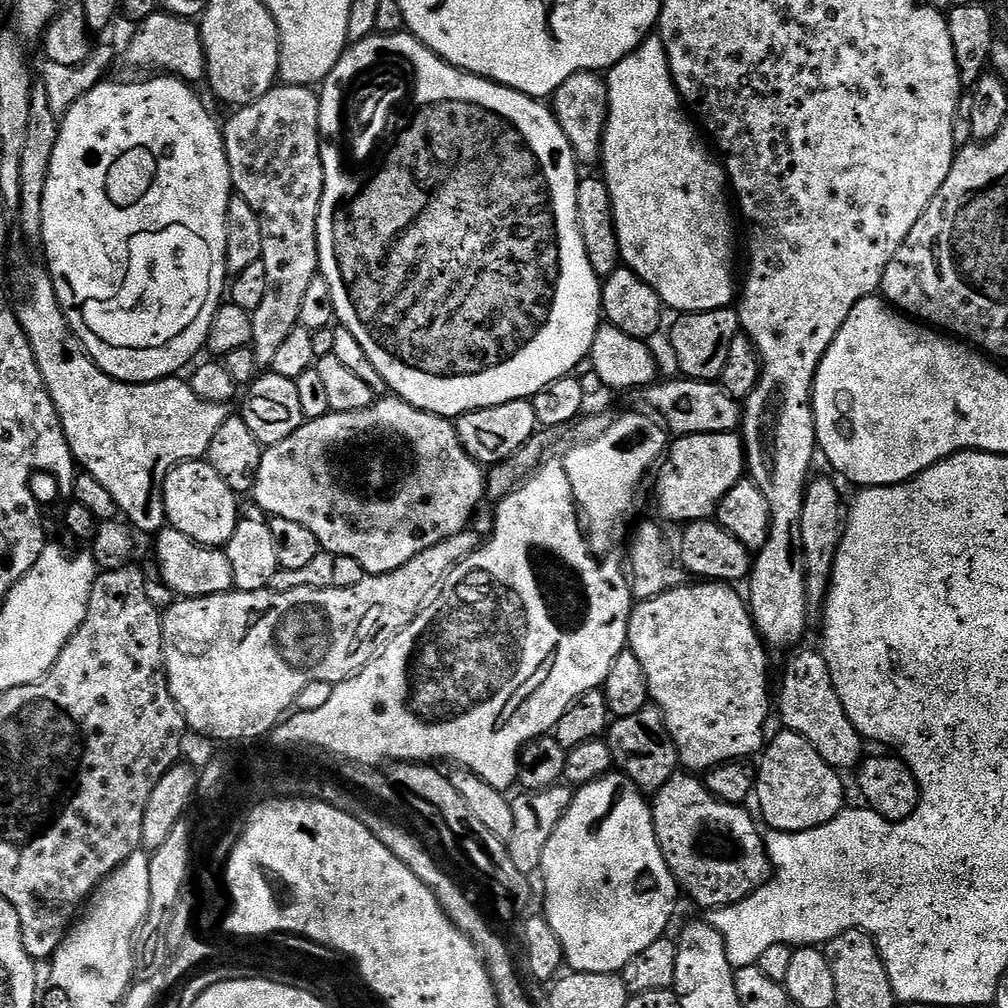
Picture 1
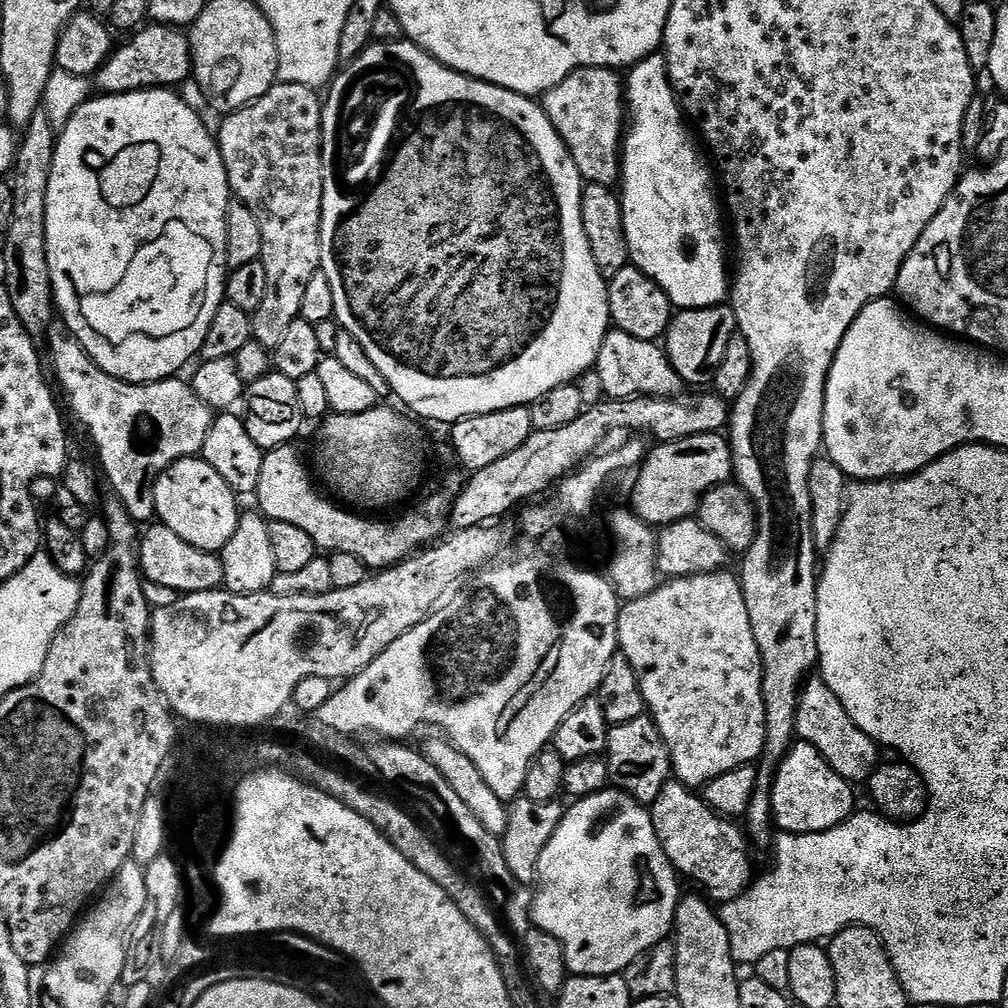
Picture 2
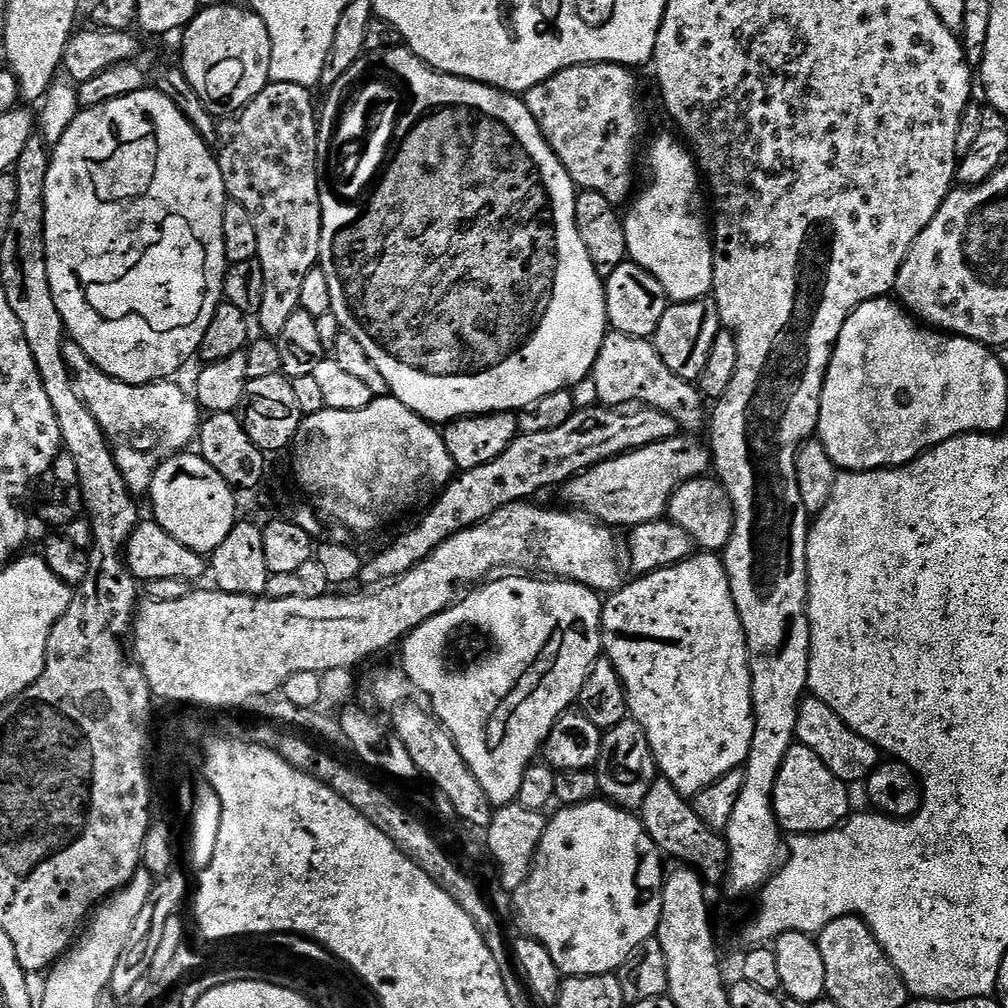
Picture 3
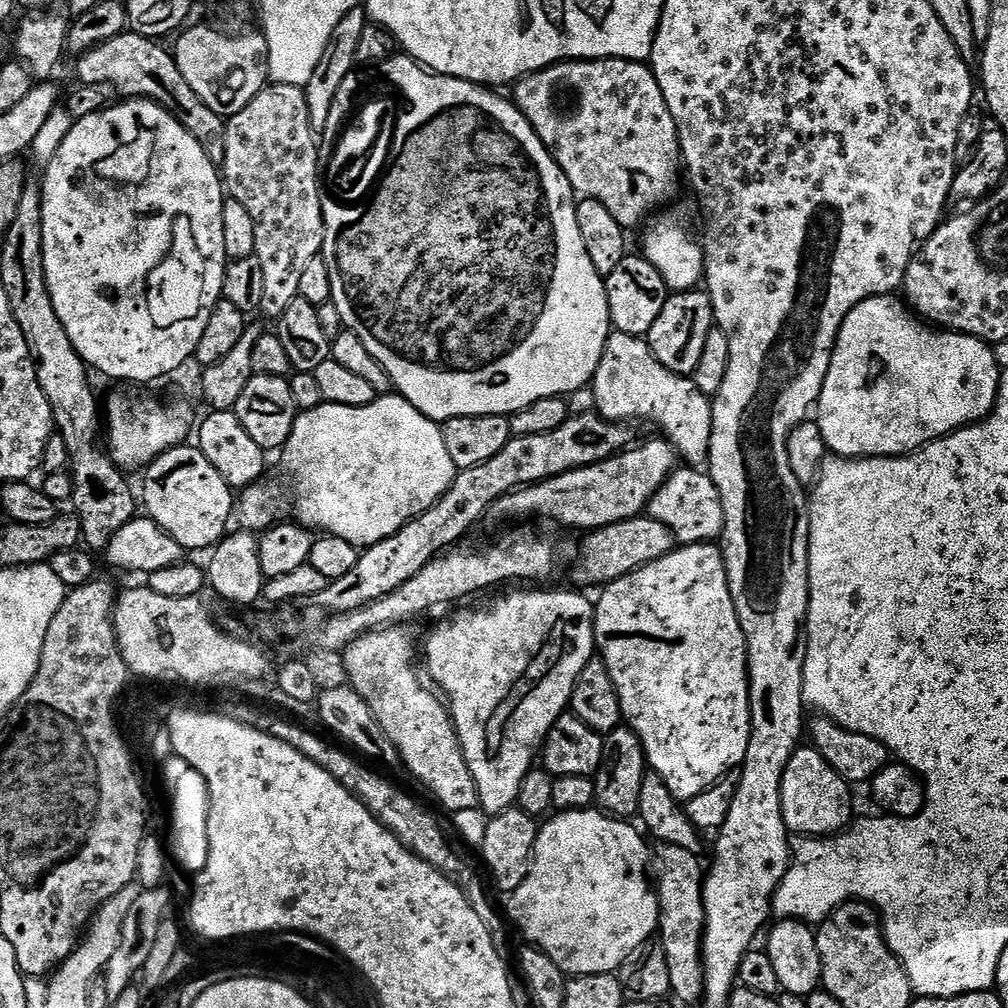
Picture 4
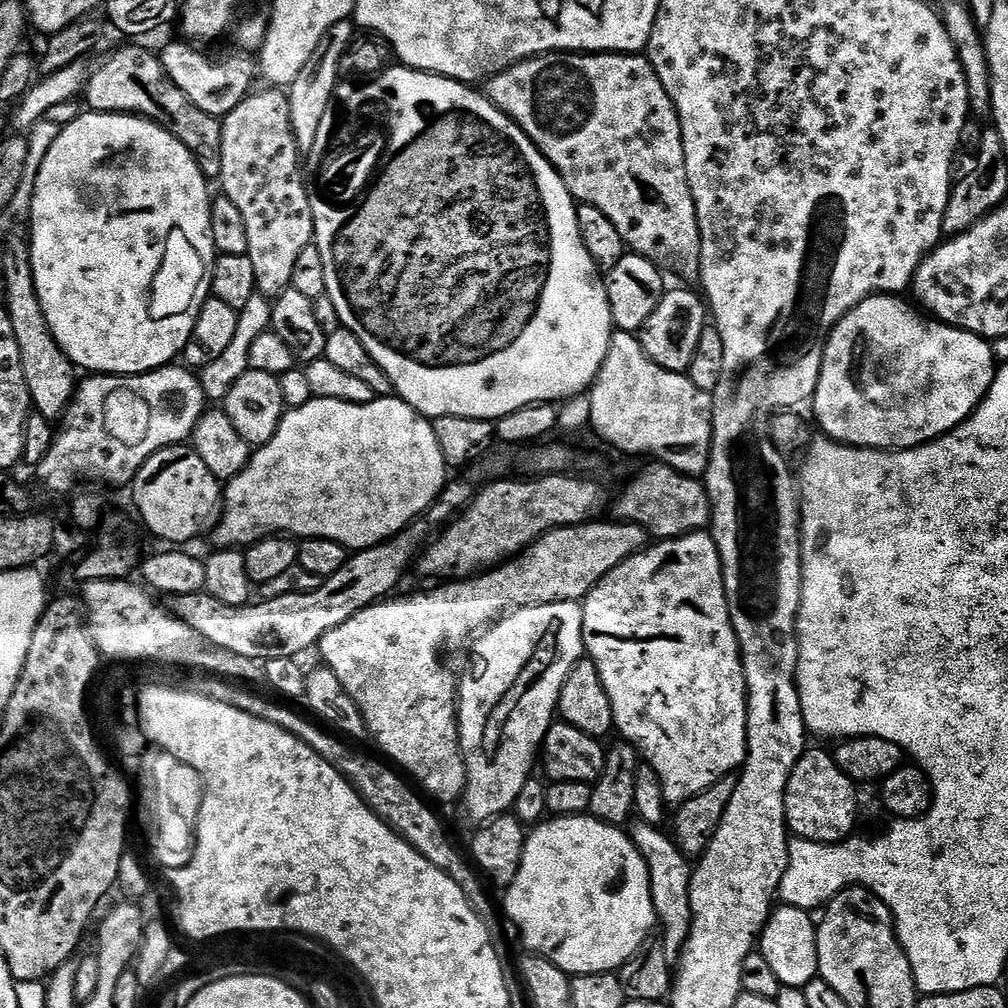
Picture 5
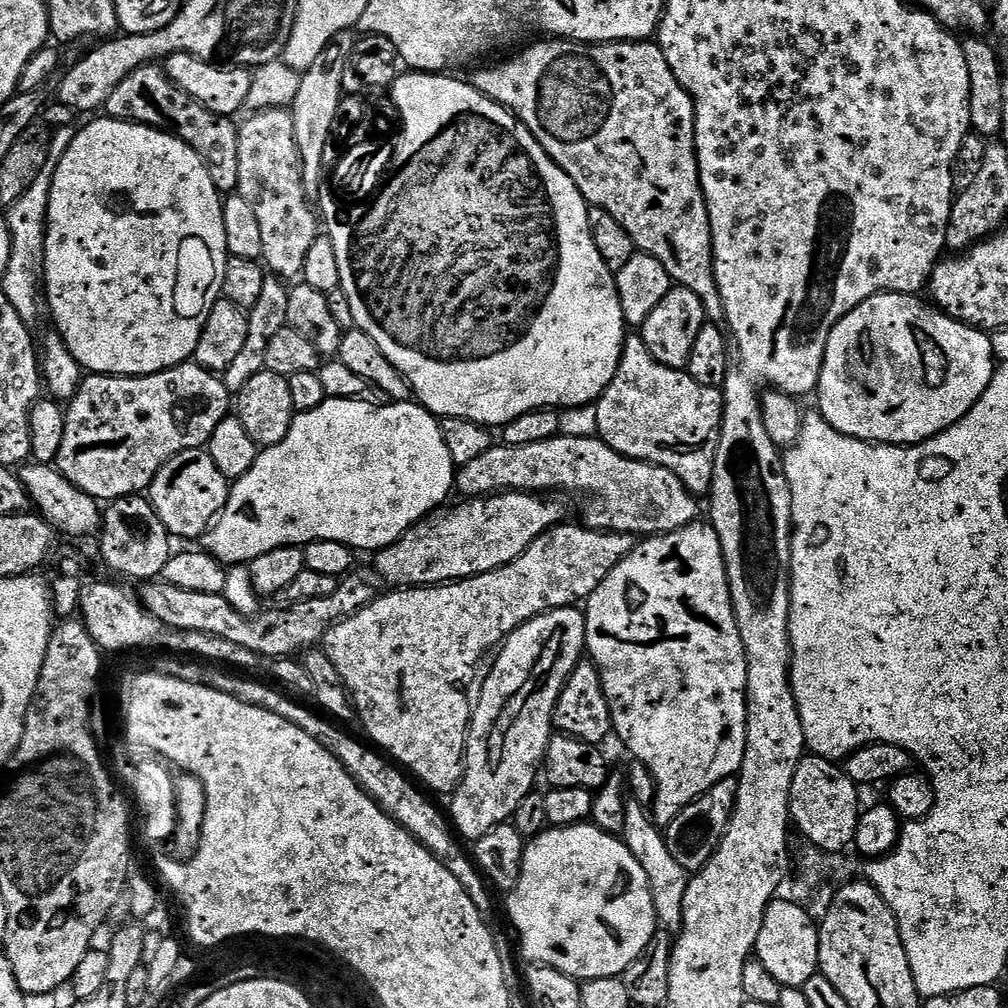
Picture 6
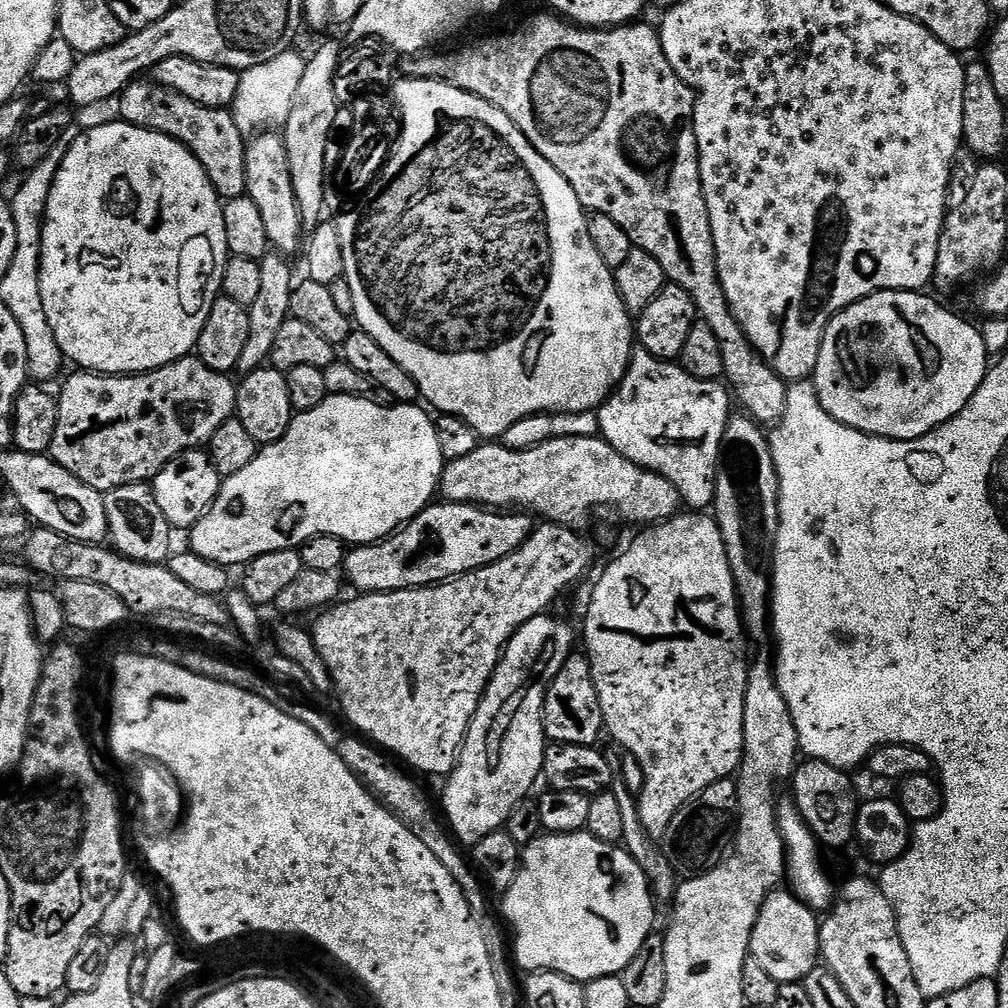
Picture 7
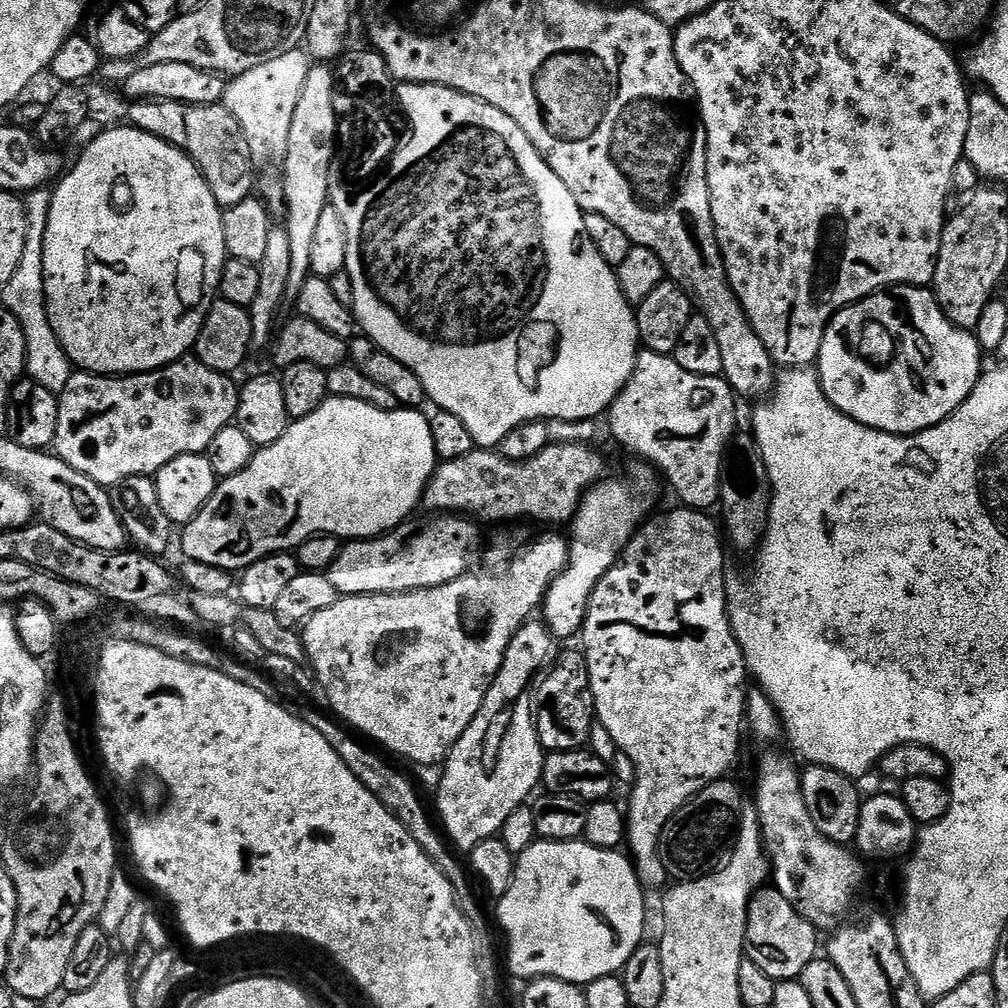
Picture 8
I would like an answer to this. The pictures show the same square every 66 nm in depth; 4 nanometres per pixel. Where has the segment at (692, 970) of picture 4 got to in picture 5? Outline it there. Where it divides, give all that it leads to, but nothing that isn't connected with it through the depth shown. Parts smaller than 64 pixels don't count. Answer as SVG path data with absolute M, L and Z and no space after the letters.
M636 822L631 825L630 835L648 867L650 890L652 891L658 928L659 931L664 931L662 943L667 952L676 954L683 949L692 929L690 884L692 882L693 865L690 863L689 857L680 849L680 845L669 833L667 836L663 832L664 830L663 827L654 824Z

